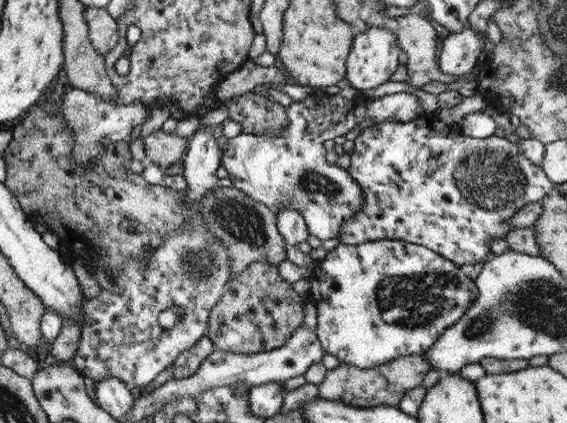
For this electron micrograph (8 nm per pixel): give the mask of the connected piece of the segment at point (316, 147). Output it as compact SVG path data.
M405 92L383 95L373 100L364 99L363 103L355 103L352 99L346 99L339 94L311 93L307 98L291 102L284 108L287 115L287 126L281 130L281 134L275 137L273 134L238 134L233 139L227 139L223 145L223 153L220 157L220 165L227 170L227 181L225 183L243 191L252 201L265 205L273 211L291 209L303 217L308 235L317 239L333 239L339 232L341 220L356 213L361 206L363 191L357 186L351 177L343 169L330 165L324 159L323 142L333 140L335 137L345 136L345 133L357 123L363 121L383 122L408 122L424 115L417 97Z

